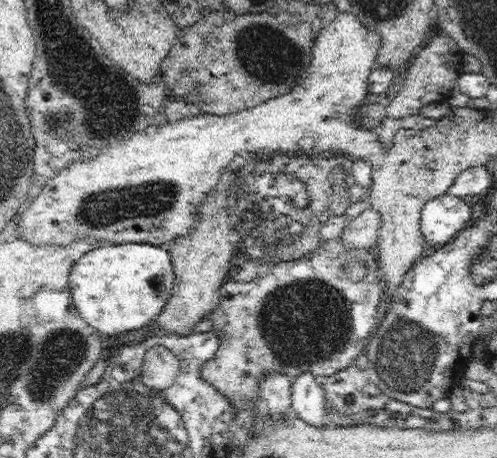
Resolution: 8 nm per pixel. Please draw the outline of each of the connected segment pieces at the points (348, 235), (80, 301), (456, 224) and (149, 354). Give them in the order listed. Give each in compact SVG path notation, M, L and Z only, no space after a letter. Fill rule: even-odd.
M371 206L364 209L343 229L340 241L345 251L352 248L369 250L375 246L378 242L378 228L380 228L380 215Z
M140 242L101 244L88 250L69 274L78 312L91 328L108 336L132 334L152 323L168 303L175 281L169 251Z
M442 195L428 200L421 210L420 233L431 252L453 240L470 220L470 206L460 197Z
M155 345L144 354L141 382L150 392L166 390L182 372L182 365L175 354L164 346Z

